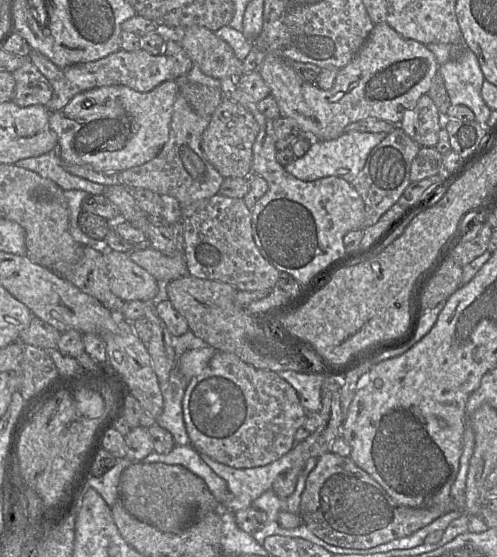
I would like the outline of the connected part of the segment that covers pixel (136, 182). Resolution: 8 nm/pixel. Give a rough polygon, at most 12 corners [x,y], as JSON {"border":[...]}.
{"border":[[178,93],[169,139],[121,171],[129,189],[179,201],[218,194],[224,178],[201,149],[211,117]]}

